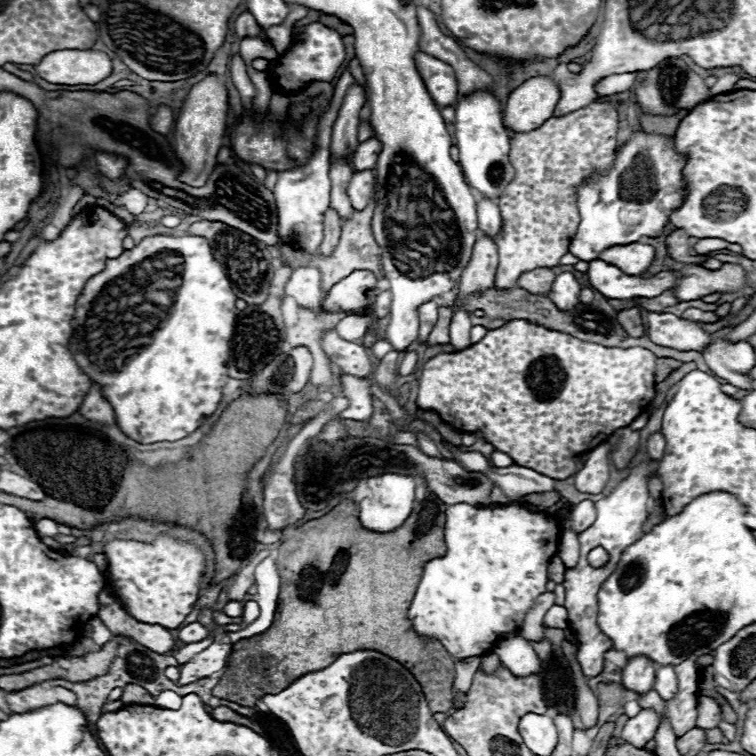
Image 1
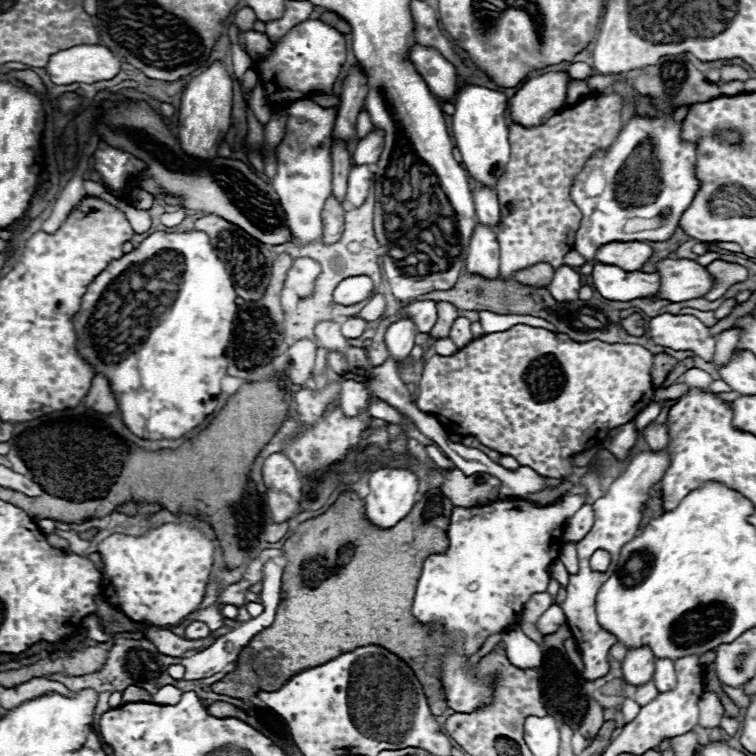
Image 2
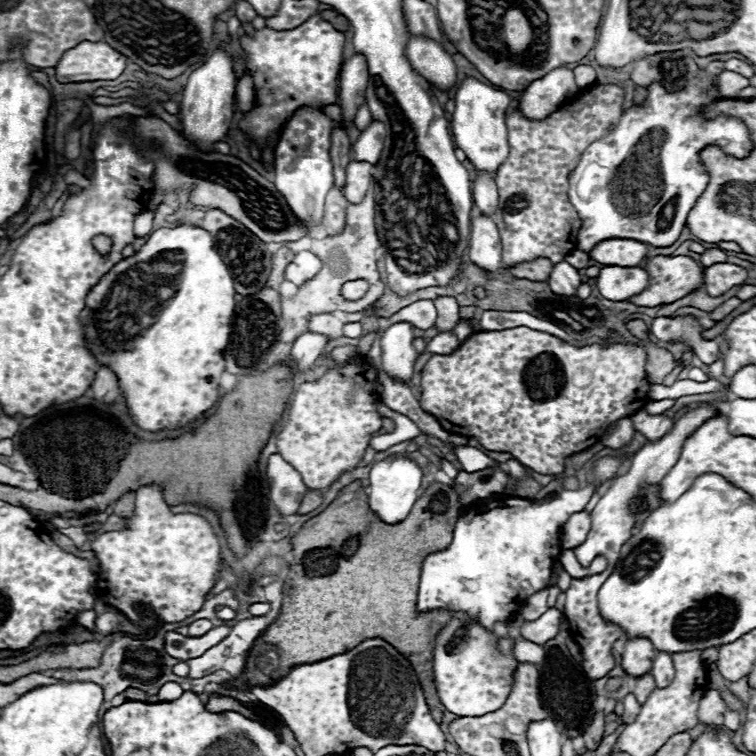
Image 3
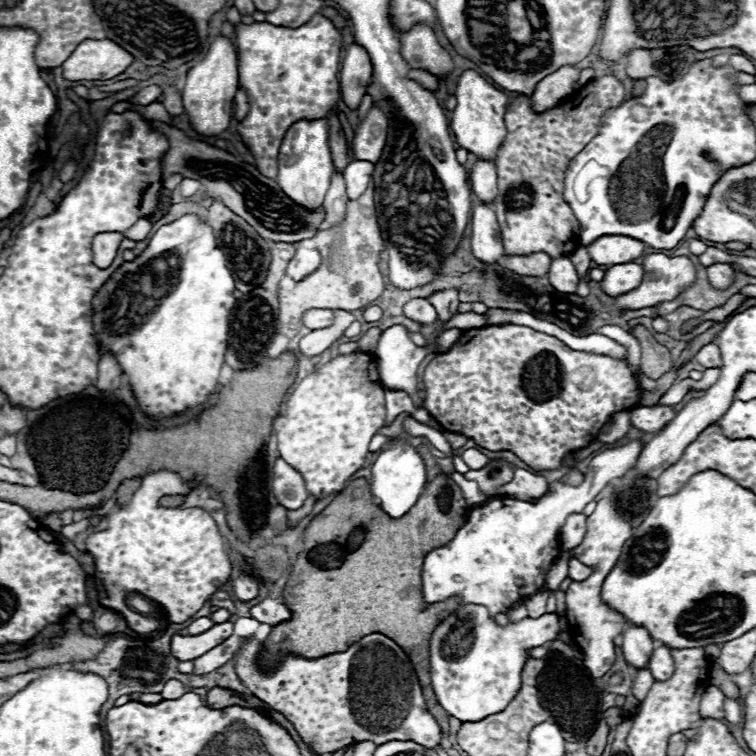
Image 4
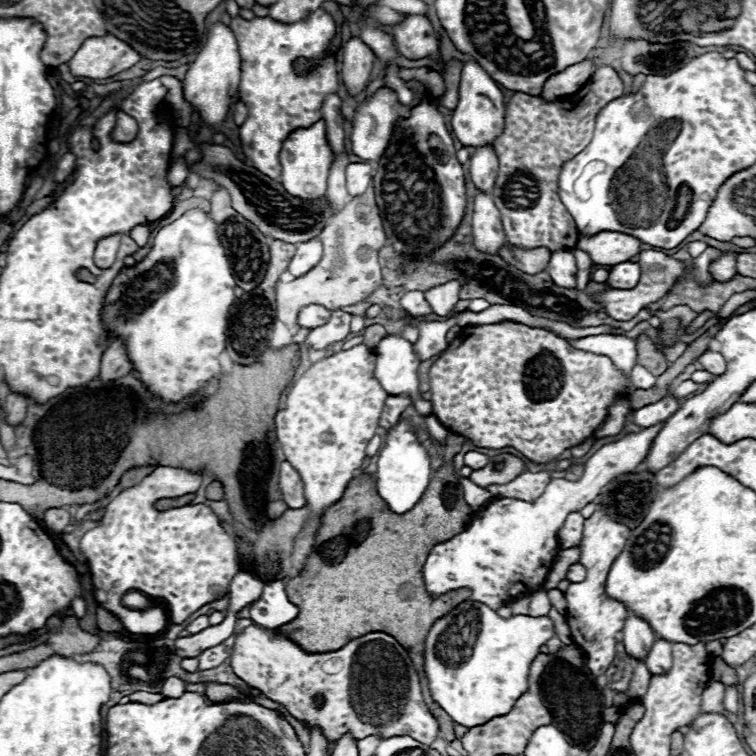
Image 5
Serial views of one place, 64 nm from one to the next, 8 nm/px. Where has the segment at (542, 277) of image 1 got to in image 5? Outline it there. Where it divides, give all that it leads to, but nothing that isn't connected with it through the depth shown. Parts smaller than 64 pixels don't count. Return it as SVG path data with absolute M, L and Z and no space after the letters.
M504 245L500 249L500 254L506 258L506 262L510 262L512 266L518 266L520 270L526 270L528 274L536 274L546 270L548 260L550 260L550 250L540 246L540 248L516 248L516 246Z

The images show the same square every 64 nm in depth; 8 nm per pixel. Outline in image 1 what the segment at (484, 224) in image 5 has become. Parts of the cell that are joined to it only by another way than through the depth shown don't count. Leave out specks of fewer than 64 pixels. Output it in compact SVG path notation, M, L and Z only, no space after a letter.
M480 236L472 248L468 266L460 278L460 296L484 290L494 284L498 268L498 246L490 236Z

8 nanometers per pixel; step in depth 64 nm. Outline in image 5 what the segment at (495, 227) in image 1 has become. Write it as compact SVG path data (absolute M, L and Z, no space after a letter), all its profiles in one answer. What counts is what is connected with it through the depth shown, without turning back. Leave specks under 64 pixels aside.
M492 144L476 148L476 152L470 158L470 176L478 190L490 192L494 188L498 174L498 156L494 152Z

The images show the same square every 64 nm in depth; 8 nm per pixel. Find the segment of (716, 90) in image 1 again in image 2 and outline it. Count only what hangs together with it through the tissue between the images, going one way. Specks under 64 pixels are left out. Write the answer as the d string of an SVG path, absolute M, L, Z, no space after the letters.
M726 64L722 68L722 78L724 80L748 80L750 76L748 76L748 72L742 66L738 66L738 64Z

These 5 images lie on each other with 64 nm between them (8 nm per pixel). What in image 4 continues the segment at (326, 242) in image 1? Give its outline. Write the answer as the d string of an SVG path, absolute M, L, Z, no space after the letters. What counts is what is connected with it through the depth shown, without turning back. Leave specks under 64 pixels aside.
M334 172L332 180L330 180L330 188L324 198L324 210L326 210L328 224L342 220L342 214L346 212L346 202L348 202L348 196L346 196L344 176L342 176L342 172Z

